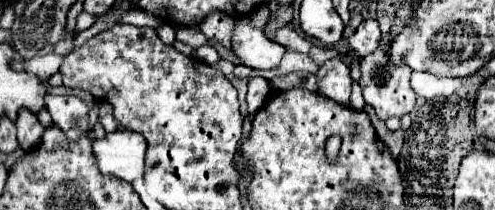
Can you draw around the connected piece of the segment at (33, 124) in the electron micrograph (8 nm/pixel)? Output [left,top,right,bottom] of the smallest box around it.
[16,110,44,152]

